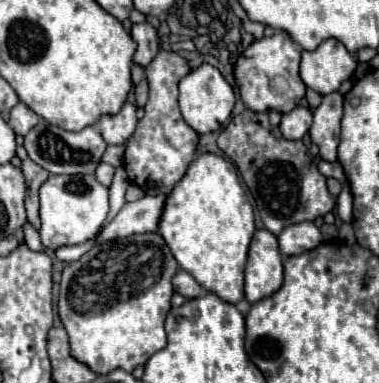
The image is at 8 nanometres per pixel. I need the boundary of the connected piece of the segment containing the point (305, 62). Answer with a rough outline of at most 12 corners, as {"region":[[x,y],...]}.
{"region":[[338,39],[302,53],[300,77],[330,95],[356,61]]}

